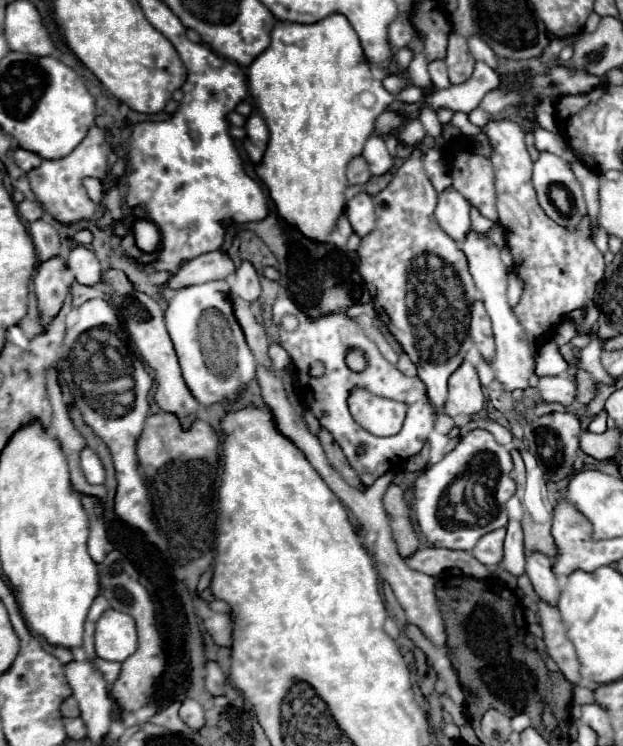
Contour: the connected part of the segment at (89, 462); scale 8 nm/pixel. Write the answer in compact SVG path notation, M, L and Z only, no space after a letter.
M85 447L81 451L81 469L85 473L85 479L91 483L91 485L103 485L105 481L105 469L97 457L97 453L89 447Z

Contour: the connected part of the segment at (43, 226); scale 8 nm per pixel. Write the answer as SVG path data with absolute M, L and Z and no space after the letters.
M47 219L33 221L31 227L29 227L29 233L31 233L31 239L35 243L39 261L45 261L45 259L59 253L59 235Z

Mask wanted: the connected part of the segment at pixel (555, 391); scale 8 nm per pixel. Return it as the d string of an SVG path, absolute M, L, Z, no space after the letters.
M557 375L557 377L541 377L537 383L537 389L539 389L543 401L549 401L549 403L555 401L555 403L569 407L575 401L577 385L575 385L575 381L567 379L565 375Z

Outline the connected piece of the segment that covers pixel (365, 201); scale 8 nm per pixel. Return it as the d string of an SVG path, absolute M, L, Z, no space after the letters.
M363 191L355 195L353 199L347 201L345 215L353 227L353 231L359 237L365 237L375 229L375 209L373 209L373 199Z

